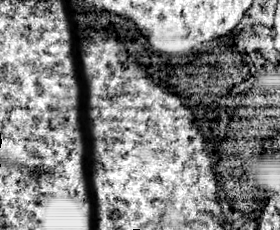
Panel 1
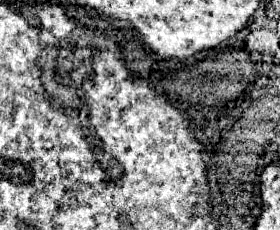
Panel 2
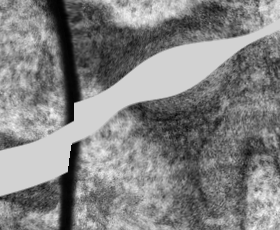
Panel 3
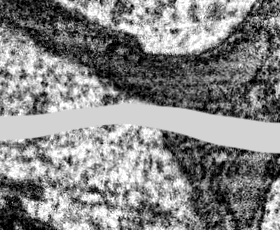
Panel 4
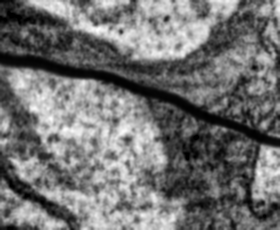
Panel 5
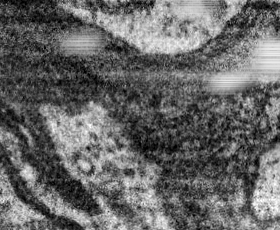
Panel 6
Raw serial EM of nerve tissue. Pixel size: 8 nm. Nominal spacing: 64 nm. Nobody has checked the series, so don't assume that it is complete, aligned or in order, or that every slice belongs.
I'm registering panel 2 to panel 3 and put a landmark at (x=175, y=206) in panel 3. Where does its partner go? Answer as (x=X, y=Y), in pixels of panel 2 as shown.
(x=195, y=187)

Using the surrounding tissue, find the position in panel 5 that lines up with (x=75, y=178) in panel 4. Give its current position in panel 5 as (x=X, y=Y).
(x=66, y=151)

